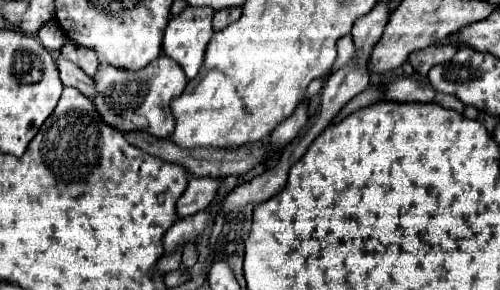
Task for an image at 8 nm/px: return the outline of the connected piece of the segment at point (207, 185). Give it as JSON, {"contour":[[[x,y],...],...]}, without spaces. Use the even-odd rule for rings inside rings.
{"contour":[[[192,177],[186,191],[180,195],[180,199],[176,203],[176,215],[188,217],[188,215],[204,209],[204,205],[210,205],[216,197],[218,185],[220,185],[220,179]]]}

